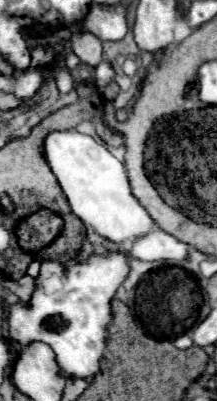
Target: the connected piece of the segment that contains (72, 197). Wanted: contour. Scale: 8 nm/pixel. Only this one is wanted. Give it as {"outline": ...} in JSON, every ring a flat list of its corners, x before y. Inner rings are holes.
{"outline":[[77,130,51,132,45,138,45,158,57,182,61,184,71,210,97,234,121,244,125,240,143,236,149,228,155,228,151,216,131,194,123,162,119,162,103,144,91,136]]}

